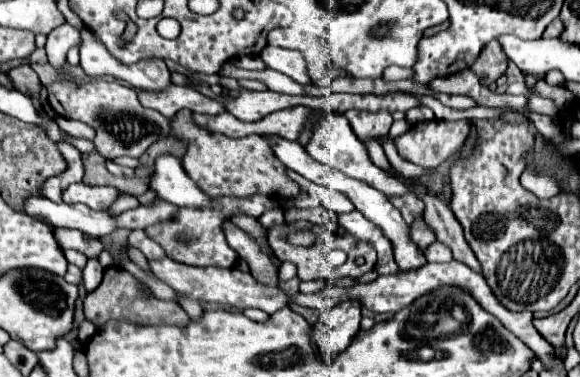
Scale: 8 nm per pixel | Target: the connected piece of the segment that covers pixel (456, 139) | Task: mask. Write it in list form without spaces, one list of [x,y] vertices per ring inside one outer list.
[[[428,120],[428,122],[412,124],[408,132],[404,132],[394,140],[394,146],[404,160],[424,168],[436,168],[442,162],[456,160],[468,136],[470,136],[470,120]]]

